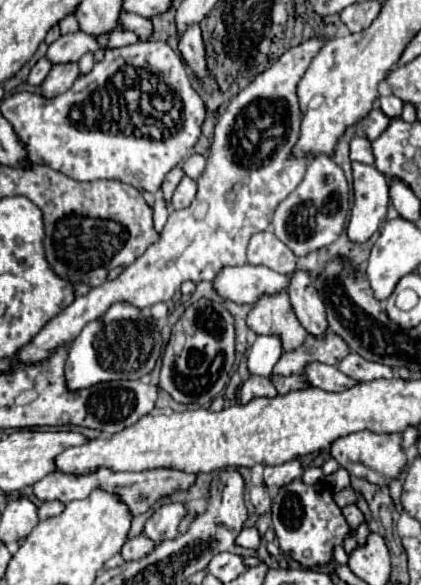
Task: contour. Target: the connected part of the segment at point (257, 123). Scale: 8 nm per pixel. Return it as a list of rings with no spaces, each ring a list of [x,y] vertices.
[[[314,36],[288,50],[228,104],[216,122],[208,164],[198,178],[198,194],[192,204],[174,210],[160,232],[160,240],[148,246],[116,280],[108,280],[98,288],[90,288],[86,296],[74,298],[62,314],[50,320],[18,350],[18,362],[40,362],[48,358],[58,346],[72,342],[88,322],[102,318],[114,302],[126,300],[136,308],[150,308],[156,302],[168,302],[186,280],[214,280],[220,268],[246,262],[250,236],[270,226],[276,206],[300,184],[308,168],[310,156],[292,156],[302,122],[296,86],[324,42],[326,38]]]

